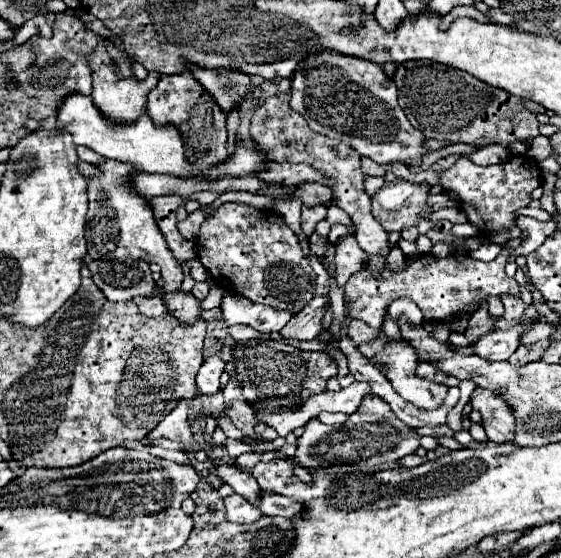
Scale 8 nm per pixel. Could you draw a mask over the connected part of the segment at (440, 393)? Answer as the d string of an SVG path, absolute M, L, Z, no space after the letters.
M388 340L386 348L382 352L378 352L376 358L380 362L388 364L386 378L392 382L394 390L406 402L412 402L414 406L418 406L422 410L436 410L444 404L448 386L432 382L432 380L420 380L414 374L418 356L410 346Z

